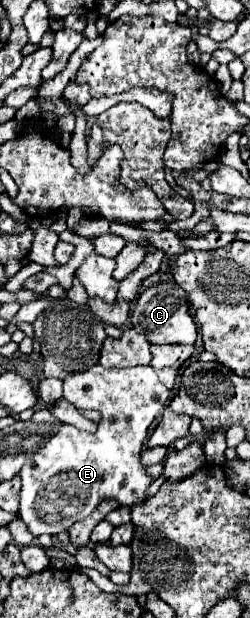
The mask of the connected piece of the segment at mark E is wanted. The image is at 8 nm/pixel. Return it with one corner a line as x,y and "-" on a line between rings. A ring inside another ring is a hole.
100,364
88,368
86,372
74,372
64,382
64,400
72,402
78,410
98,410
102,422
94,434
82,432
70,424
62,424
60,432
48,440
48,444
32,454
22,472
22,490
20,490
20,518
34,536
40,534
60,534
68,530
74,522
84,520
102,500
116,498
120,506
134,506
146,500
146,490
152,484
146,466
140,462
142,444
146,440
148,428
154,418
166,408
170,390
158,380
158,374
152,366
134,366
134,368
102,368

